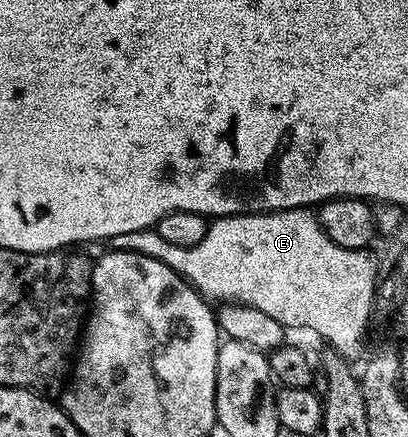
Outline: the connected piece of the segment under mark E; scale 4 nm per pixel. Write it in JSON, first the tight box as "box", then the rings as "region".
{"box":[107,206,378,362],"region":[[[290,206],[279,212],[218,215],[210,223],[207,234],[203,234],[203,242],[195,242],[195,246],[171,246],[171,242],[159,238],[155,230],[146,230],[118,232],[116,236],[109,237],[107,248],[111,252],[138,252],[158,259],[210,302],[246,304],[255,310],[263,310],[263,314],[275,318],[275,322],[284,324],[286,329],[306,328],[322,336],[332,351],[350,362],[356,361],[356,356],[360,354],[369,319],[375,316],[373,299],[378,261],[374,257],[372,260],[368,251],[335,246],[335,242],[327,238],[323,226],[319,226],[316,215],[305,206]]]}

